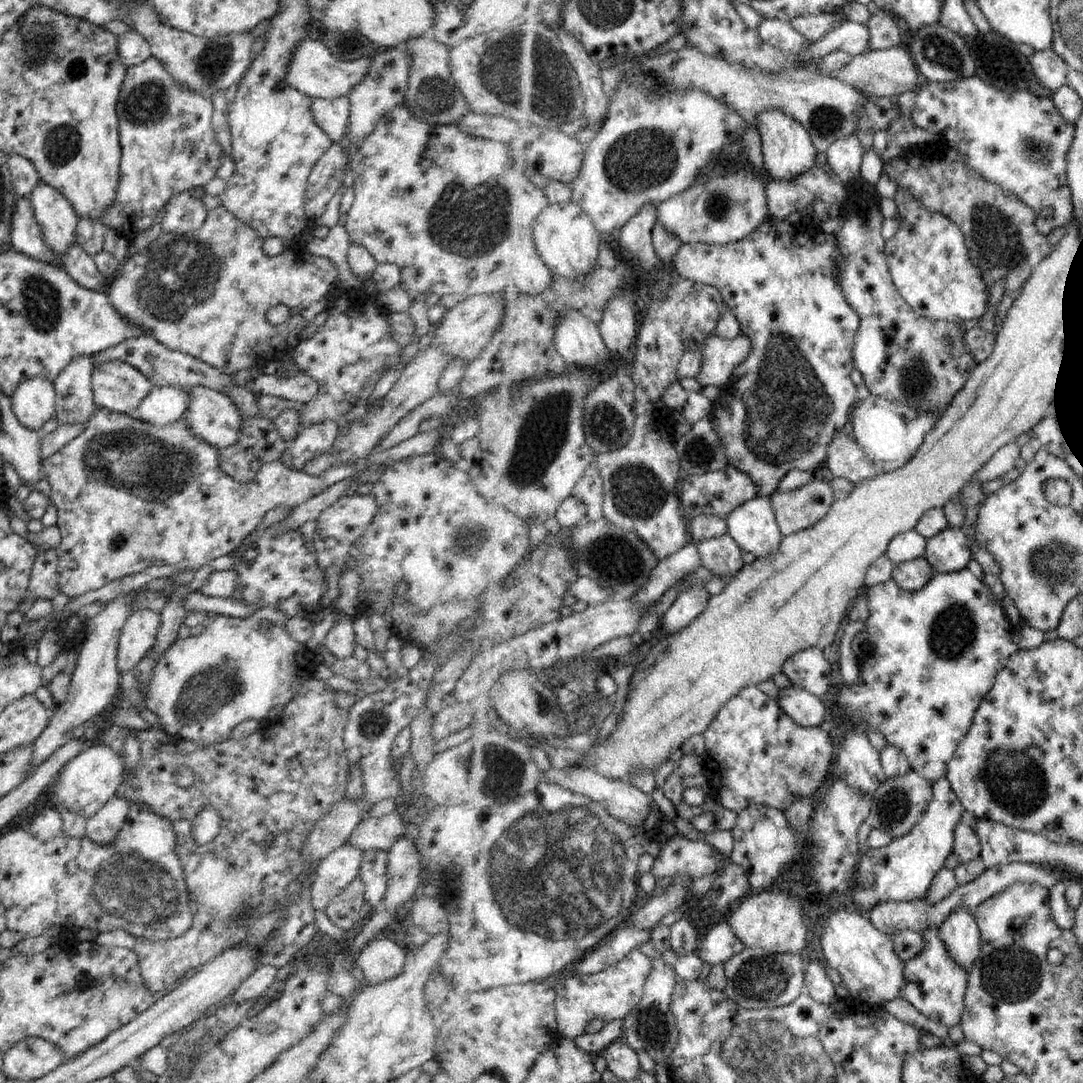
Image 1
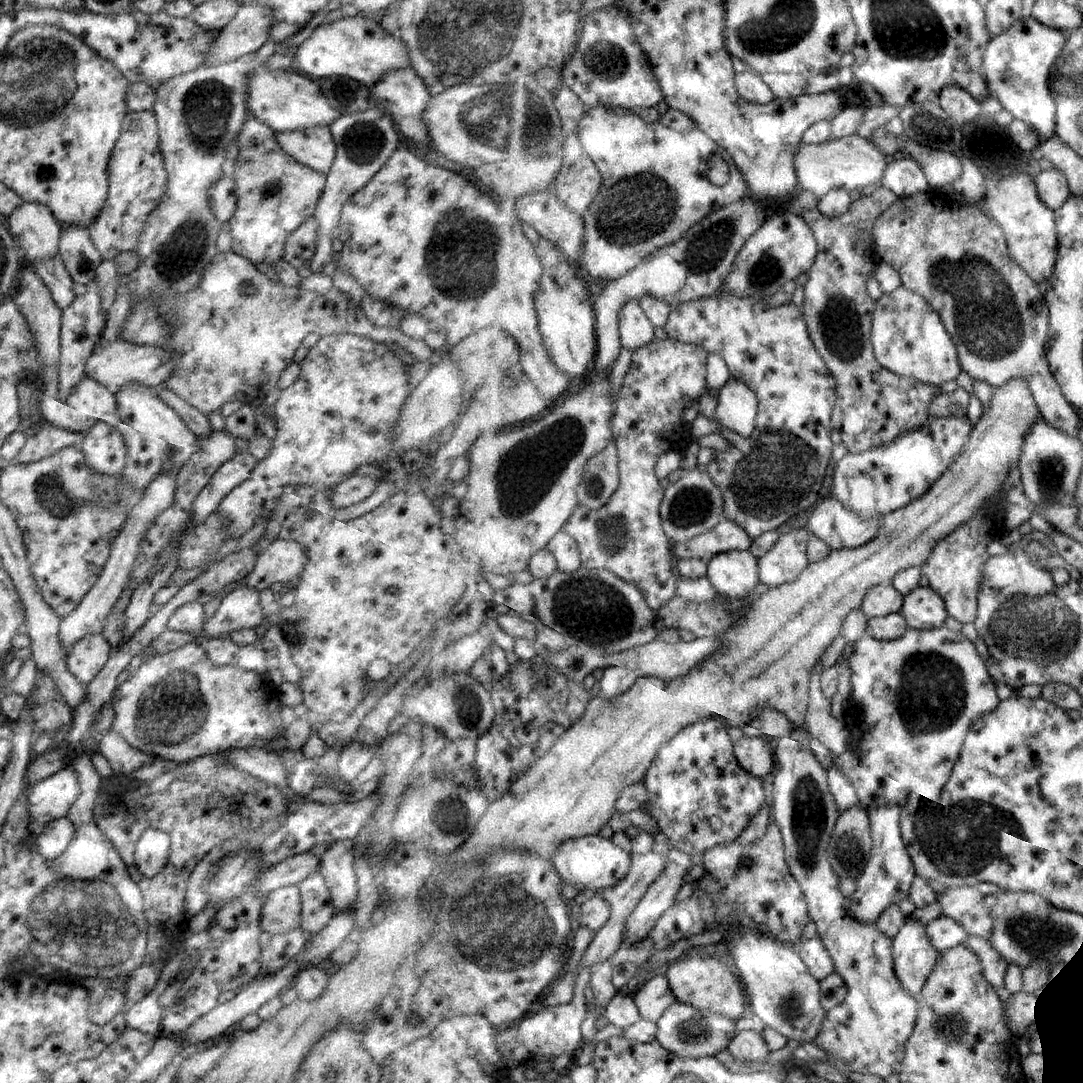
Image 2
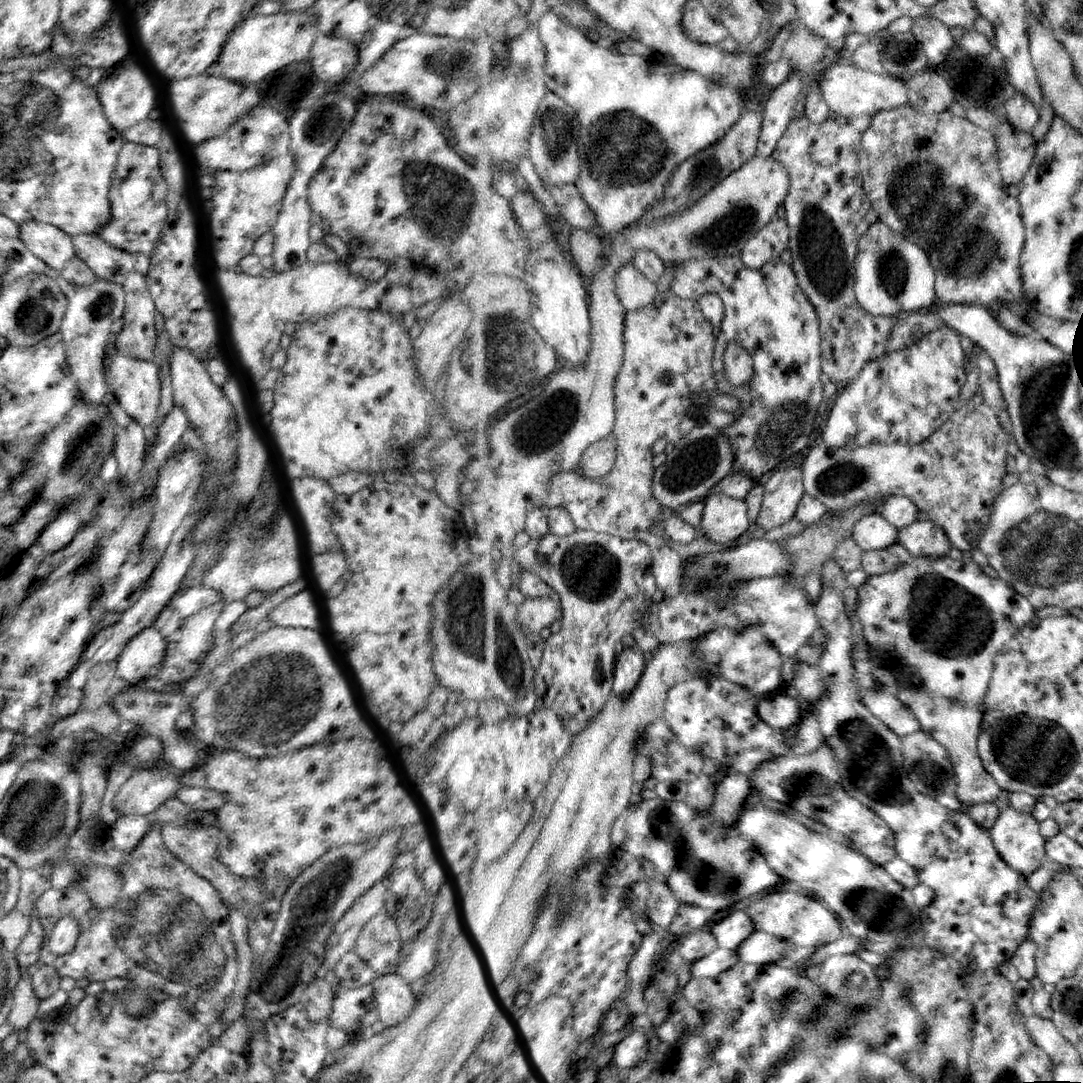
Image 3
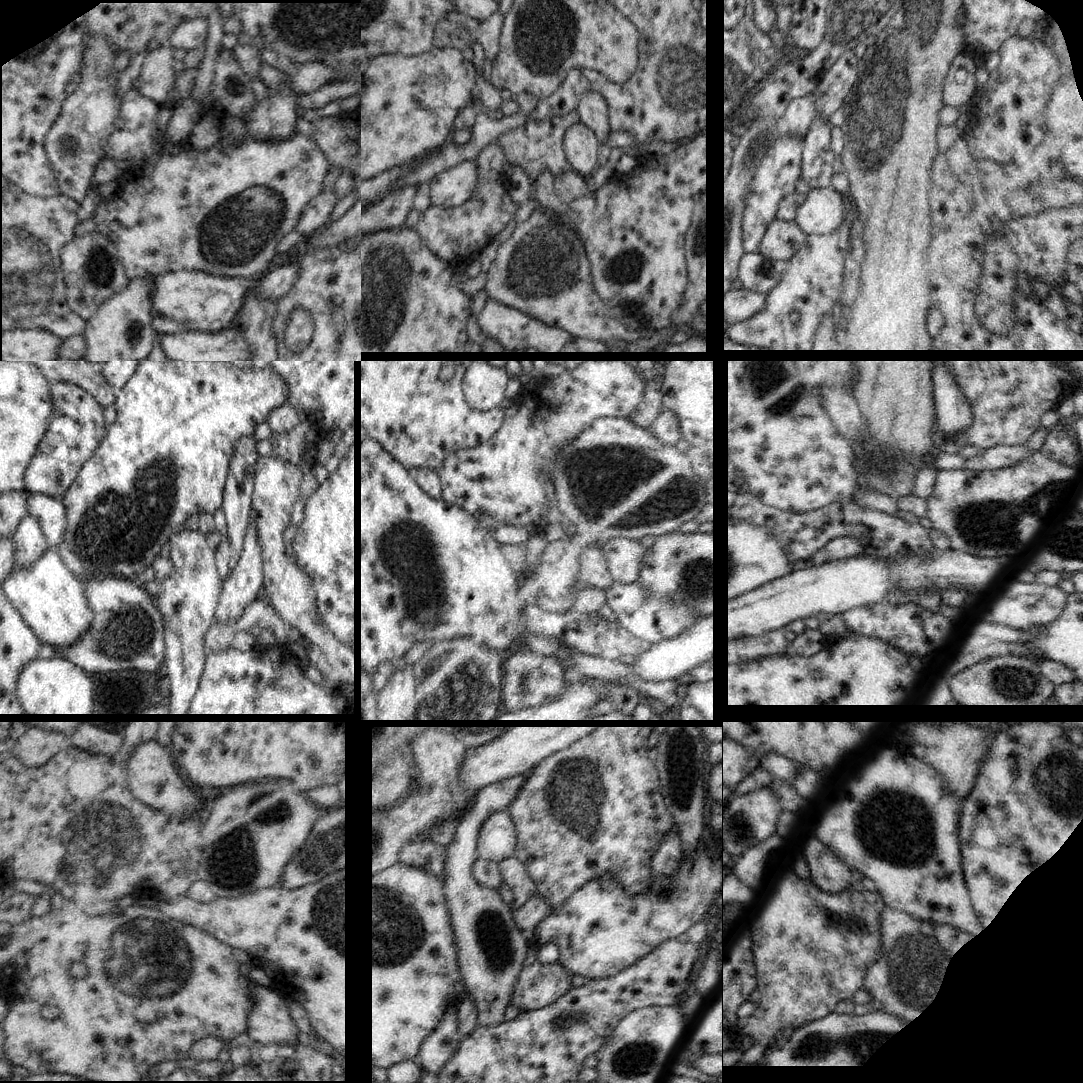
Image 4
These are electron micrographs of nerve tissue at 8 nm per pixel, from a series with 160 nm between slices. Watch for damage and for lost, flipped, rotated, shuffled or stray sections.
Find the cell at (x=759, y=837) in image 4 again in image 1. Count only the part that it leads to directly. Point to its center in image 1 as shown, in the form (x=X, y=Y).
(x=798, y=509)

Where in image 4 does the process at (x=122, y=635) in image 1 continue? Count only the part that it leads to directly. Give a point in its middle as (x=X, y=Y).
(x=451, y=186)

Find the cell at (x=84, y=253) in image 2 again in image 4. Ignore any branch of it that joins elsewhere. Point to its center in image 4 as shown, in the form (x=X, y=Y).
(x=54, y=361)

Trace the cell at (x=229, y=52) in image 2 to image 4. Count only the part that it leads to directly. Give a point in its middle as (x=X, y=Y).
(x=28, y=540)

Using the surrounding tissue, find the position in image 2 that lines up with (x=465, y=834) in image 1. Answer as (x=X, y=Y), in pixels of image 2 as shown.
(x=409, y=873)

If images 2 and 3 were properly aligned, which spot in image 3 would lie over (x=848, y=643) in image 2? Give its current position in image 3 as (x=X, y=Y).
(x=847, y=587)

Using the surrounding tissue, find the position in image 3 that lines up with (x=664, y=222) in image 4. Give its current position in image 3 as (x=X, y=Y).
(x=303, y=840)

